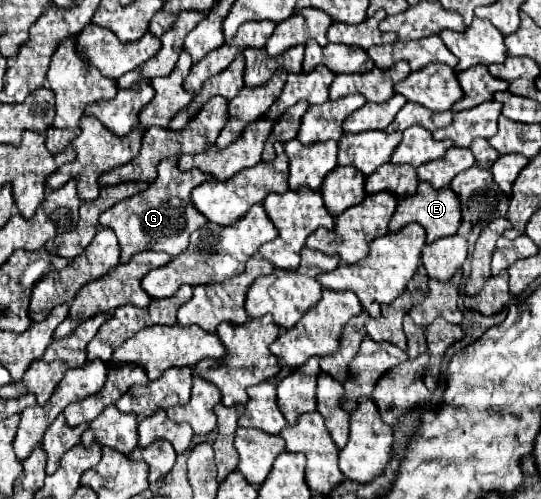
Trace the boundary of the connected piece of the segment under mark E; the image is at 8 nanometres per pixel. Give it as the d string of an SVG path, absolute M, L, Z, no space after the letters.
M420 183L418 185L418 193L414 197L406 197L398 203L396 213L392 215L390 221L390 231L398 231L408 223L420 223L426 229L426 243L432 243L440 237L448 237L454 235L462 223L462 213L460 213L460 201L454 195L454 191L450 187L444 189L432 189L432 185Z

